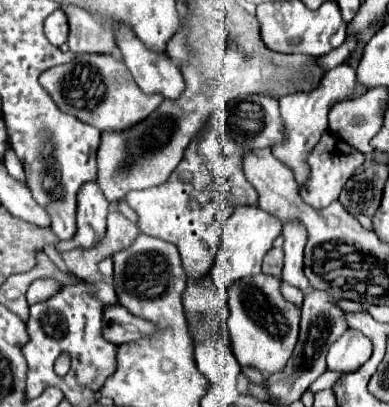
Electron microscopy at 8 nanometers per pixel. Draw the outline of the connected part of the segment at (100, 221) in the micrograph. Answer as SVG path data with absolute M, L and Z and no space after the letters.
M86 181L78 191L78 231L74 239L60 241L56 251L68 251L76 247L94 247L106 233L106 217L110 211L110 203L100 193L100 185L96 181Z

